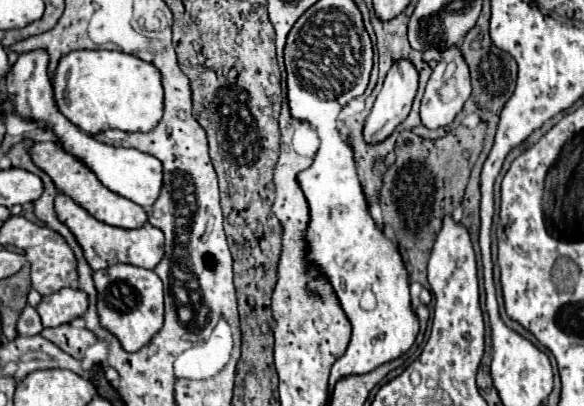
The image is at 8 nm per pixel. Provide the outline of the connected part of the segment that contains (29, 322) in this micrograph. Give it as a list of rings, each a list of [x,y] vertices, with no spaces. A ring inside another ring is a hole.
[[[26,305],[24,312],[20,314],[20,320],[18,320],[18,334],[20,336],[34,336],[34,334],[40,334],[44,330],[42,322],[40,322],[40,316],[38,312],[30,305]]]

